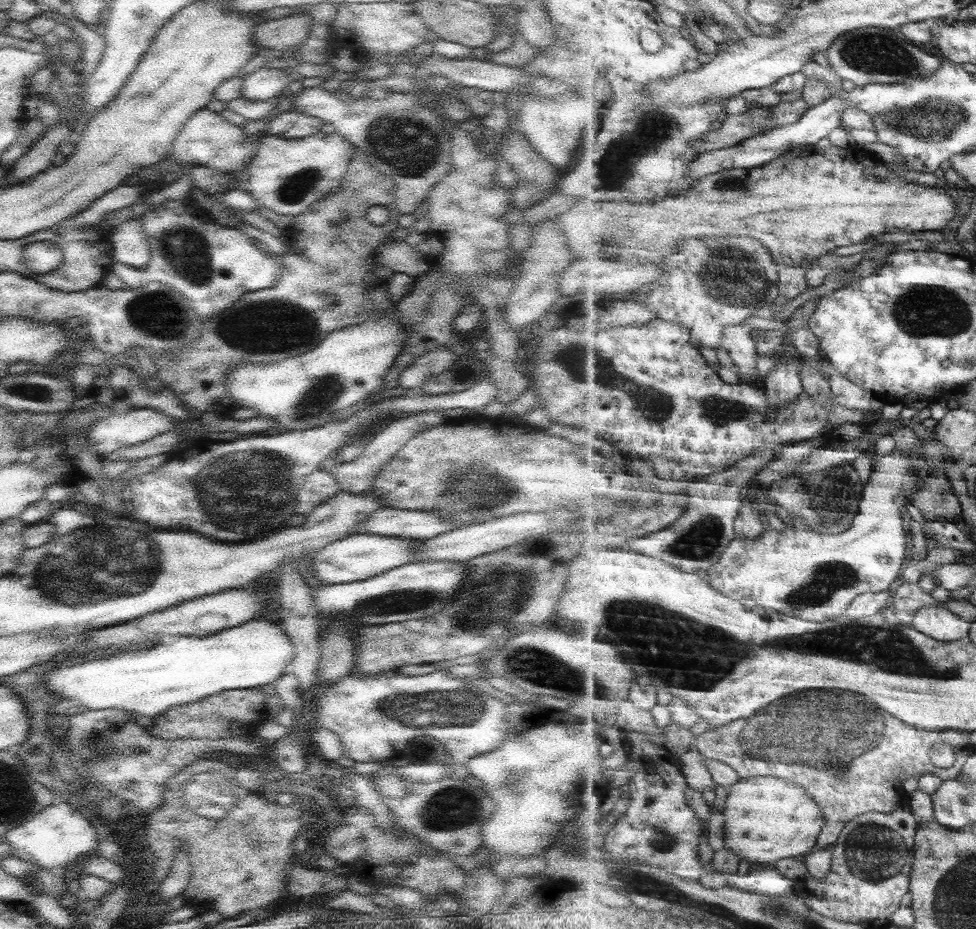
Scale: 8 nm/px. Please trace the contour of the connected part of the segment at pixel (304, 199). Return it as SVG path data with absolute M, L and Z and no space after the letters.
M320 131L299 139L283 139L279 136L260 135L256 153L248 163L246 189L258 202L275 214L297 216L310 204L332 193L340 184L352 154L357 151L341 135L323 134Z

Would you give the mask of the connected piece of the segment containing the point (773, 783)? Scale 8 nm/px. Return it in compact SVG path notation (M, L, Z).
M771 776L740 779L727 792L724 802L724 847L740 860L773 865L787 858L811 855L827 824L823 809L799 786Z

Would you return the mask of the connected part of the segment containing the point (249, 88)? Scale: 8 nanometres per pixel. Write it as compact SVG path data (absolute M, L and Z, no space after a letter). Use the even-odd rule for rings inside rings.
M260 67L244 76L241 97L255 101L273 98L291 81L293 79L281 69Z

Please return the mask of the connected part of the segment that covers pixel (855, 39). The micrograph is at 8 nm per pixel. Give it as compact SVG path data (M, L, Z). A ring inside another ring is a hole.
M877 27L860 28L839 36L834 46L825 52L825 56L829 66L842 80L850 80L857 87L869 84L897 84L912 78L915 80L929 78L943 64L943 58L940 55L937 54L939 56L937 58L923 52L921 48L909 44L907 39L894 29ZM901 44L903 44L903 50L901 50ZM901 52L903 52L903 58L901 58Z

